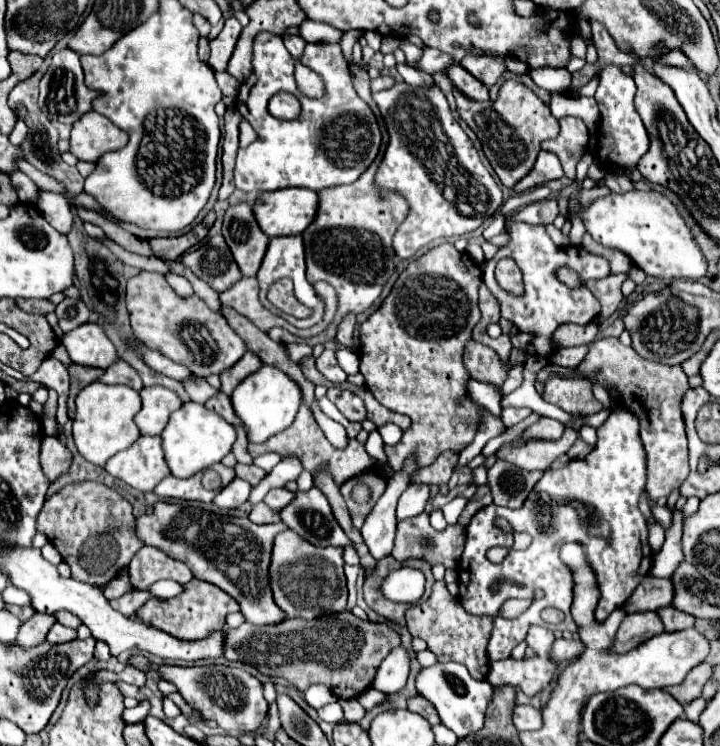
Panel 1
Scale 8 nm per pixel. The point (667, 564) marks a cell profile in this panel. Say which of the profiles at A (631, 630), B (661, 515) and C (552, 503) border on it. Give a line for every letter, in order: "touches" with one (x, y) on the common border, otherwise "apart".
A: apart
B: touches (671, 521)
C: touches (651, 563)

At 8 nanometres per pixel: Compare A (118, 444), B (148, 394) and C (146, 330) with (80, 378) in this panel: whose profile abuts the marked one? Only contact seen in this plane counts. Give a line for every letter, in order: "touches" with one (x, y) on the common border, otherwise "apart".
A: touches (77, 394)
B: apart
C: apart

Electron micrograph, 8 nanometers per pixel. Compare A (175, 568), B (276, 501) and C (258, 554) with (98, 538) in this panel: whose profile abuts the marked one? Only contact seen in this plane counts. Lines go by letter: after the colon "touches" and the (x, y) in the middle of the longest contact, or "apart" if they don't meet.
A: touches (135, 554)
B: apart
C: touches (136, 533)

